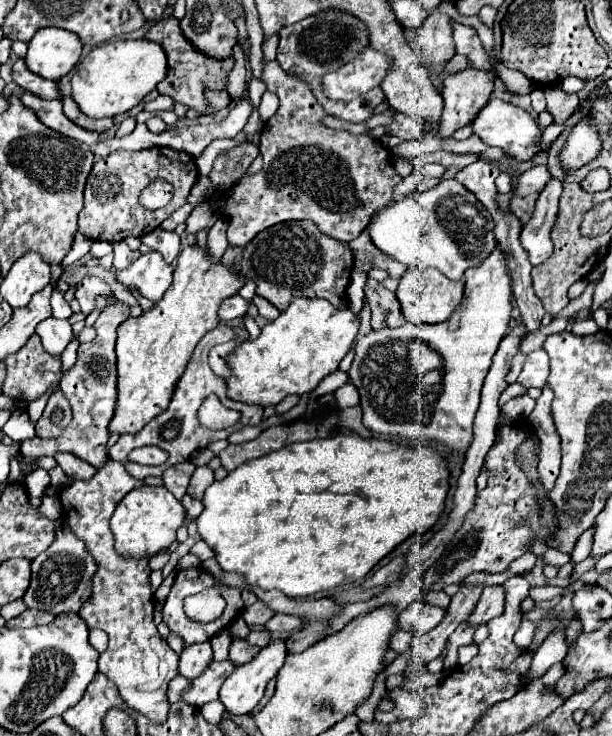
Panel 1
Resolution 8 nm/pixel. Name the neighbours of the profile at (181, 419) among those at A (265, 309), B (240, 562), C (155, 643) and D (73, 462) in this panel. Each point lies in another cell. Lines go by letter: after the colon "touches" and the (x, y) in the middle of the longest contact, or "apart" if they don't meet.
A: apart
B: apart
C: touches (125, 469)
D: apart

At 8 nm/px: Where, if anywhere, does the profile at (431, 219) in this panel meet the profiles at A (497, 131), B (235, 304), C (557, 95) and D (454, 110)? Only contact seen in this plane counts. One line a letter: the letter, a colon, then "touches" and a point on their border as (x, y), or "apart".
A: apart
B: apart
C: apart
D: apart

